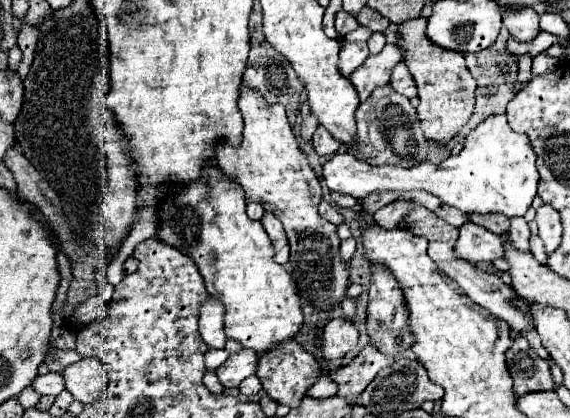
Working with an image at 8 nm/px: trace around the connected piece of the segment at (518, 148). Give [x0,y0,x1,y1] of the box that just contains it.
[324,115,538,217]

